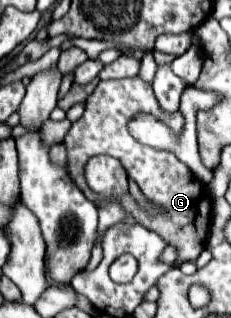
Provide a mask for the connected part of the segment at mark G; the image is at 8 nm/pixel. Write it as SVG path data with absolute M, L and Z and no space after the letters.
M139 76L135 78L121 78L121 80L101 80L97 84L97 88L93 90L93 94L85 100L85 112L83 116L71 124L67 136L63 138L63 144L67 148L67 162L69 162L69 174L73 178L73 182L83 190L83 194L91 200L91 202L99 202L103 200L101 196L97 196L85 182L83 176L83 168L87 164L87 160L93 154L111 154L115 158L121 160L121 164L125 166L127 174L131 180L137 182L141 194L159 208L159 212L155 216L151 216L149 212L145 212L131 194L123 194L119 196L119 202L123 204L123 208L127 208L127 212L139 220L141 226L157 232L167 244L171 244L177 250L177 260L173 262L173 266L181 266L183 262L195 262L199 258L199 254L205 250L207 238L209 238L209 226L211 226L211 194L205 188L205 184L195 178L195 174L189 170L189 166L185 166L183 162L179 162L173 154L163 152L163 150L151 150L149 146L139 144L127 130L127 120L135 114L135 112L149 112L155 114L159 120L163 120L165 124L169 124L171 128L179 130L183 126L183 114L177 112L165 112L155 94L151 84L147 84L145 80L139 80Z

